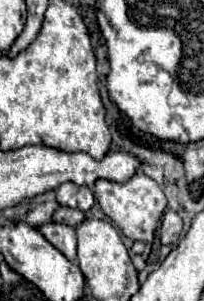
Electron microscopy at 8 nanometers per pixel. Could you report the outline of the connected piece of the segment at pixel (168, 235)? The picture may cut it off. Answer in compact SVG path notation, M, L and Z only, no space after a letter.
M167 209L165 215L163 215L163 221L161 221L161 229L159 229L161 245L175 245L179 241L181 229L183 229L181 217L175 211Z

